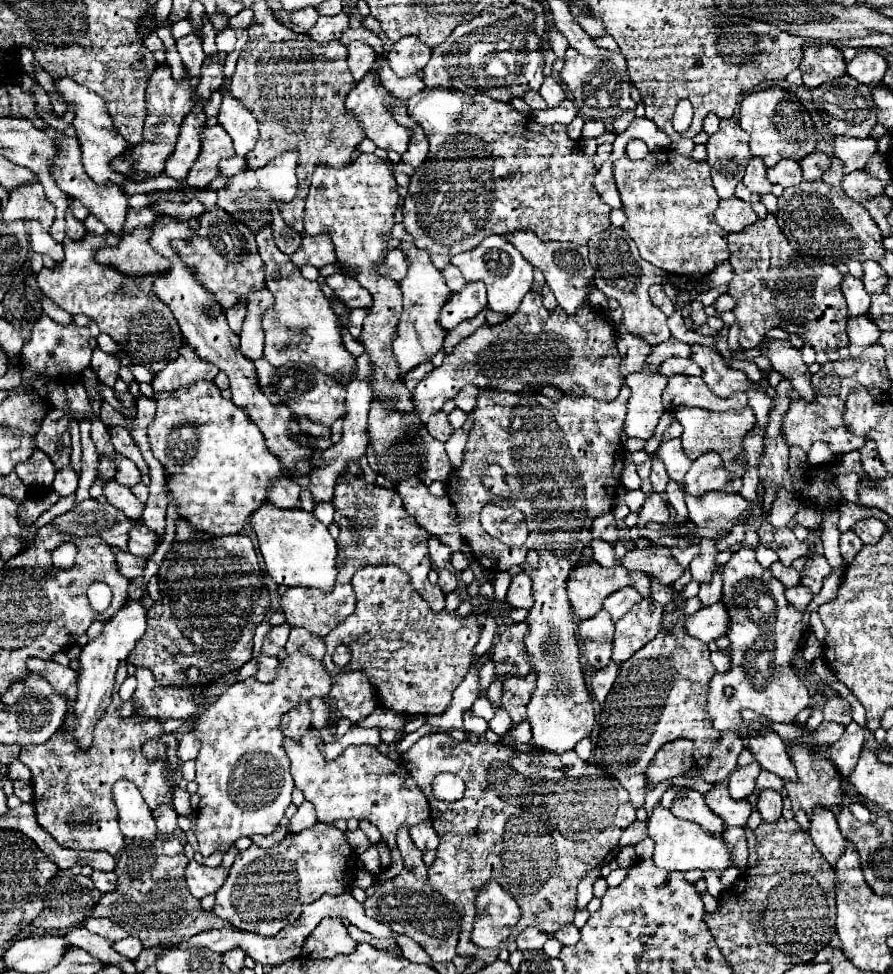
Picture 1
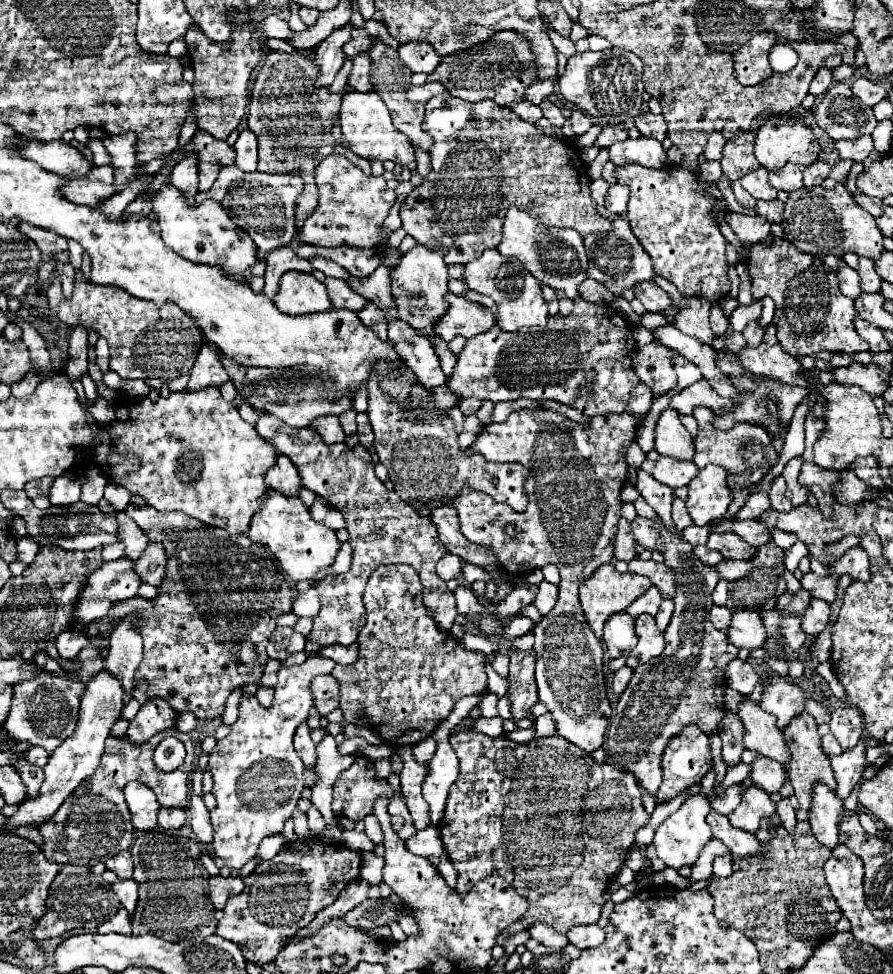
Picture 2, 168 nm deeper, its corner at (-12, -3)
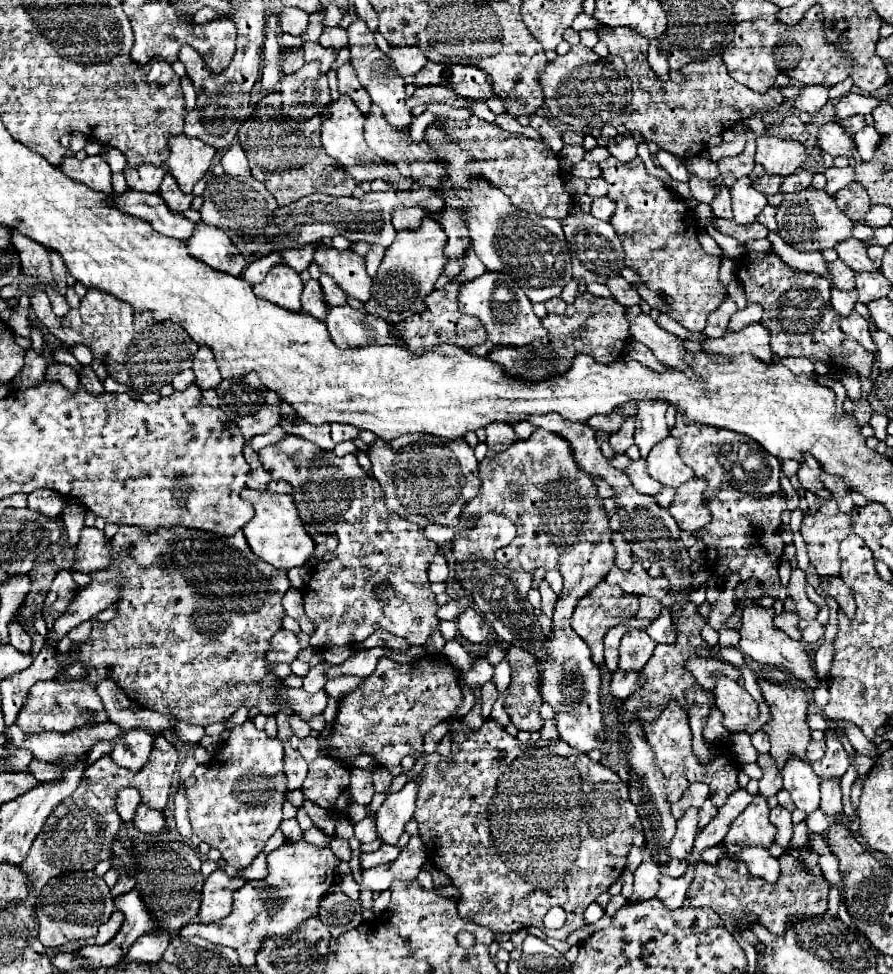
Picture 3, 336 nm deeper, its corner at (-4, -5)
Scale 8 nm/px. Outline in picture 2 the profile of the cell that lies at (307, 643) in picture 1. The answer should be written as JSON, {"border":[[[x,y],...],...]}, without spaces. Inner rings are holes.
{"border":[[[341,644],[321,646],[319,654],[325,656],[325,658],[331,658],[333,662],[339,662],[339,664],[351,664],[357,658],[357,644],[351,644],[351,646],[341,646]]]}

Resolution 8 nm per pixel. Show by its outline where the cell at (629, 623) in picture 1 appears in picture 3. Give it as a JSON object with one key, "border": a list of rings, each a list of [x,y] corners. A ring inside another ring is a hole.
{"border":[[[629,630],[619,646],[619,668],[621,670],[639,670],[653,656],[655,642],[643,630]]]}

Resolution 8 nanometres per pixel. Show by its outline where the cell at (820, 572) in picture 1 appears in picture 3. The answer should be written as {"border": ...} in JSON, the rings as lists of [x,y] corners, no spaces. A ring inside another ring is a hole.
{"border":[[[793,570],[789,586],[787,586],[787,600],[785,600],[785,610],[799,614],[799,618],[817,618],[817,606],[807,598],[805,594],[805,572],[803,570]]]}

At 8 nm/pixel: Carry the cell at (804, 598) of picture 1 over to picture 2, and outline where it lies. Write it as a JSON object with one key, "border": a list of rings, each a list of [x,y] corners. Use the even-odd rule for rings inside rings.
{"border":[[[811,598],[805,614],[801,616],[801,626],[807,634],[811,636],[817,636],[821,630],[825,630],[827,622],[829,622],[829,604],[827,602],[821,602],[817,598]]]}

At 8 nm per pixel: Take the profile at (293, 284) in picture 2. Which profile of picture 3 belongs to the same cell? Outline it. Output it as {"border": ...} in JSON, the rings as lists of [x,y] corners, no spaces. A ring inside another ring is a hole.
{"border":[[[279,264],[273,266],[265,280],[253,286],[255,294],[259,298],[265,298],[285,310],[299,312],[301,310],[301,292],[303,292],[303,280],[293,268]]]}

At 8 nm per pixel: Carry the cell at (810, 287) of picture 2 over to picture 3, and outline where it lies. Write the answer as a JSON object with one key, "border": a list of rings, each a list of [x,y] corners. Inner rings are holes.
{"border":[[[747,252],[737,268],[737,278],[741,280],[747,302],[759,302],[765,316],[761,324],[771,334],[771,350],[779,358],[805,356],[811,362],[827,362],[839,368],[851,368],[861,380],[867,380],[873,370],[875,354],[867,352],[853,340],[845,336],[839,328],[839,316],[833,312],[829,302],[831,284],[827,278],[817,274],[805,274],[791,270],[773,252]]]}

